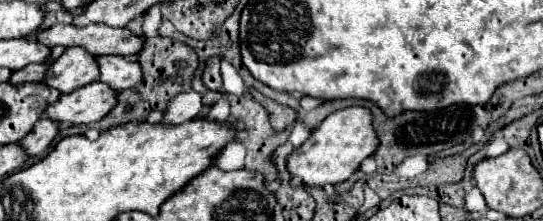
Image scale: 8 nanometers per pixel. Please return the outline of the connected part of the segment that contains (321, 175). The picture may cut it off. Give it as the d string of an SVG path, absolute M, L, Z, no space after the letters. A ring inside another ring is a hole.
M350 106L326 116L320 126L316 126L310 138L288 156L288 172L300 176L304 186L326 186L340 184L348 180L360 166L364 158L374 152L374 128L370 128L370 110L364 106Z

